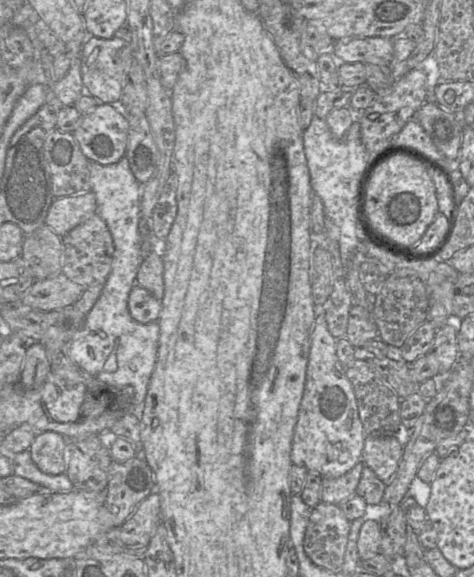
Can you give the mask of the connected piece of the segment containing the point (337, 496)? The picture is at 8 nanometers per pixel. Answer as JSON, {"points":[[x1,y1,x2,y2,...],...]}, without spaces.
{"points":[[360,461,341,477,323,478,320,494,321,501,340,505,343,501,355,495,364,467,364,463]]}

